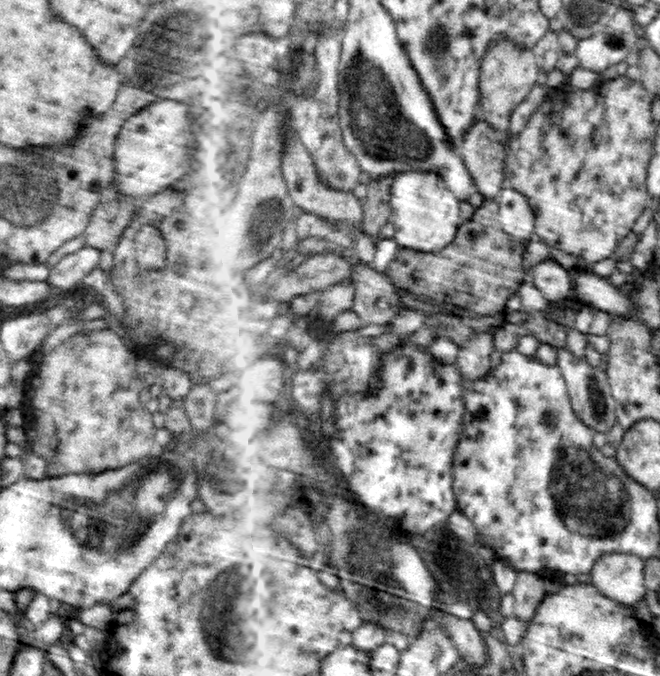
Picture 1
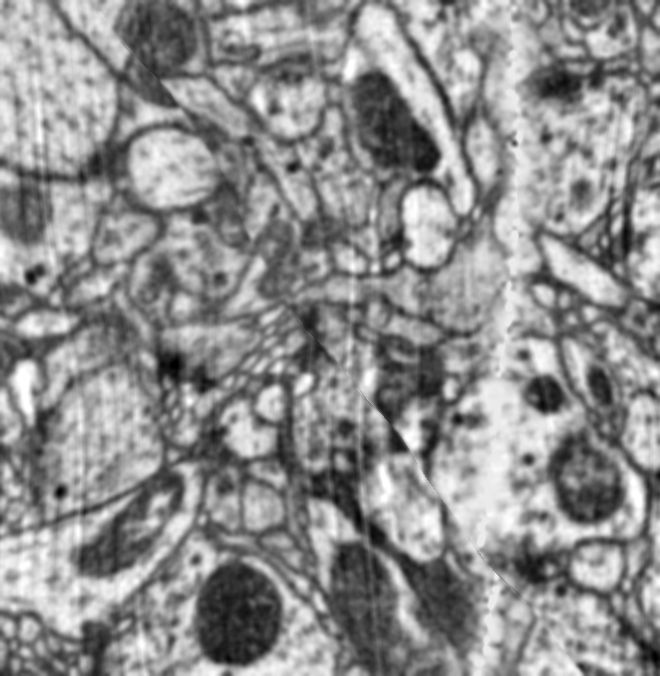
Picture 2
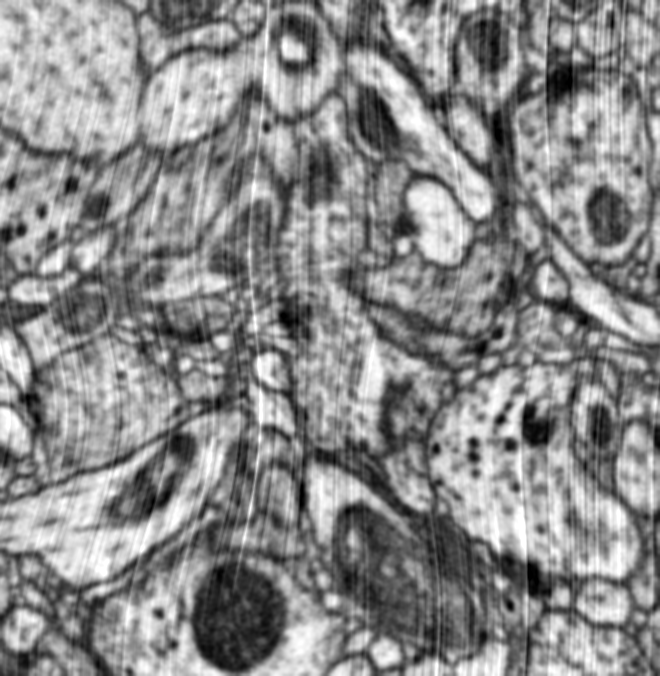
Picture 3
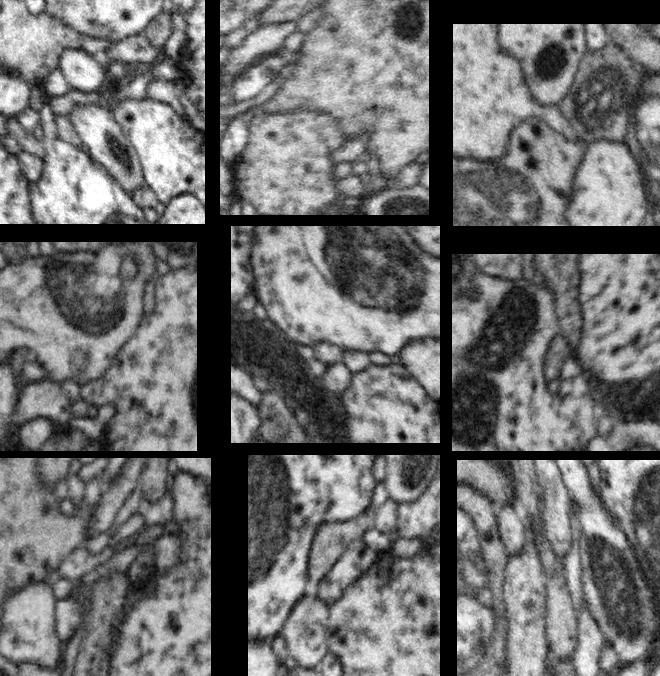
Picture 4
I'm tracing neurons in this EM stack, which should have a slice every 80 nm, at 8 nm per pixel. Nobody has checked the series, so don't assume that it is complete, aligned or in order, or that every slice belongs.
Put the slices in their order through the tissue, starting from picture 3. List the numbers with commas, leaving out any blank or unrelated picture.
3, 2, 1, 4

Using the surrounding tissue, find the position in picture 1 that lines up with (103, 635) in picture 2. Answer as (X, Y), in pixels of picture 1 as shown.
(113, 612)

